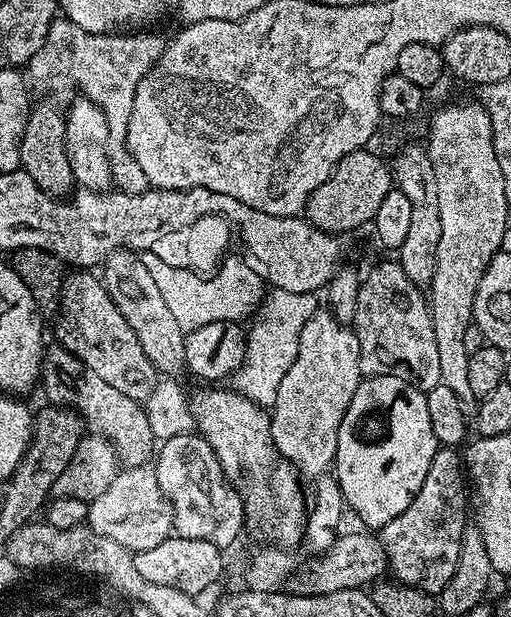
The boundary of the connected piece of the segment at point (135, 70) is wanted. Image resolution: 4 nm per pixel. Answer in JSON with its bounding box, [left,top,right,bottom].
[28,17,167,193]

